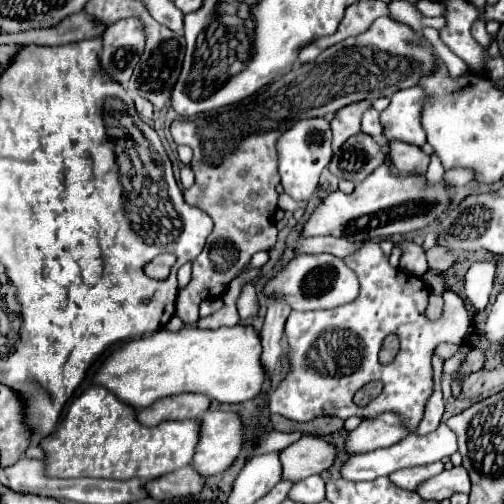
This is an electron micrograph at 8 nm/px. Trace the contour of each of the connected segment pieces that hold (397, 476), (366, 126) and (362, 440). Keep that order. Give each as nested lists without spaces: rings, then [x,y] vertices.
[[[437,461],[437,463],[431,463],[431,465],[427,465],[427,467],[415,467],[415,469],[395,471],[395,473],[389,475],[389,481],[391,481],[393,485],[403,487],[403,489],[415,491],[415,487],[417,487],[421,481],[425,481],[425,479],[429,479],[429,477],[441,473],[441,471],[443,471],[443,463]]]
[[[375,109],[365,111],[363,121],[361,121],[361,131],[367,133],[367,135],[371,135],[371,137],[375,137],[375,139],[381,141],[381,143],[385,141],[385,137],[383,137],[383,129],[381,129],[381,121],[379,121],[379,113],[377,113]]]
[[[381,413],[373,419],[365,419],[355,431],[349,433],[345,451],[369,453],[381,447],[391,447],[407,435],[409,429],[405,429],[405,423],[397,417],[397,413]]]

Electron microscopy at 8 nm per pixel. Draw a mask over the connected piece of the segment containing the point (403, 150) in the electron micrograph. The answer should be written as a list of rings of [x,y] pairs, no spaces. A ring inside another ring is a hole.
[[[393,141],[389,146],[390,157],[401,173],[425,173],[429,165],[429,155],[425,155],[417,145],[403,141]]]

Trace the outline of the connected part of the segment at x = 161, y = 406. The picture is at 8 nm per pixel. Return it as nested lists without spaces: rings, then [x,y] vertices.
[[[183,393],[183,395],[171,395],[165,399],[155,401],[153,405],[141,409],[137,413],[139,423],[143,425],[157,425],[161,421],[183,421],[183,419],[199,419],[201,415],[207,413],[211,405],[211,399],[207,395],[193,395],[193,393]]]

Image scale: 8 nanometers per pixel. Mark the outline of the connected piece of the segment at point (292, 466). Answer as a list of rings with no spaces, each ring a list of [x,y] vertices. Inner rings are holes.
[[[303,435],[281,451],[283,479],[299,481],[309,475],[321,475],[335,463],[335,445],[317,435]]]

